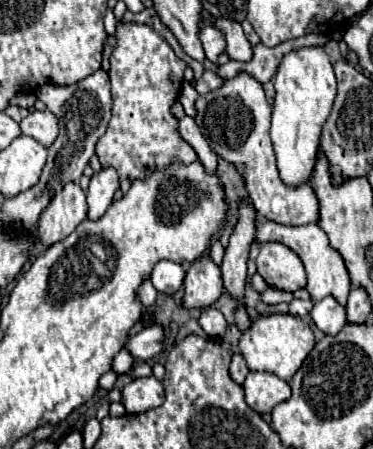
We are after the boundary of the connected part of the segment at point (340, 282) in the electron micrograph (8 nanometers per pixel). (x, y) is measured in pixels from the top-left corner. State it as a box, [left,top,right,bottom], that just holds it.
[254,219,350,305]

